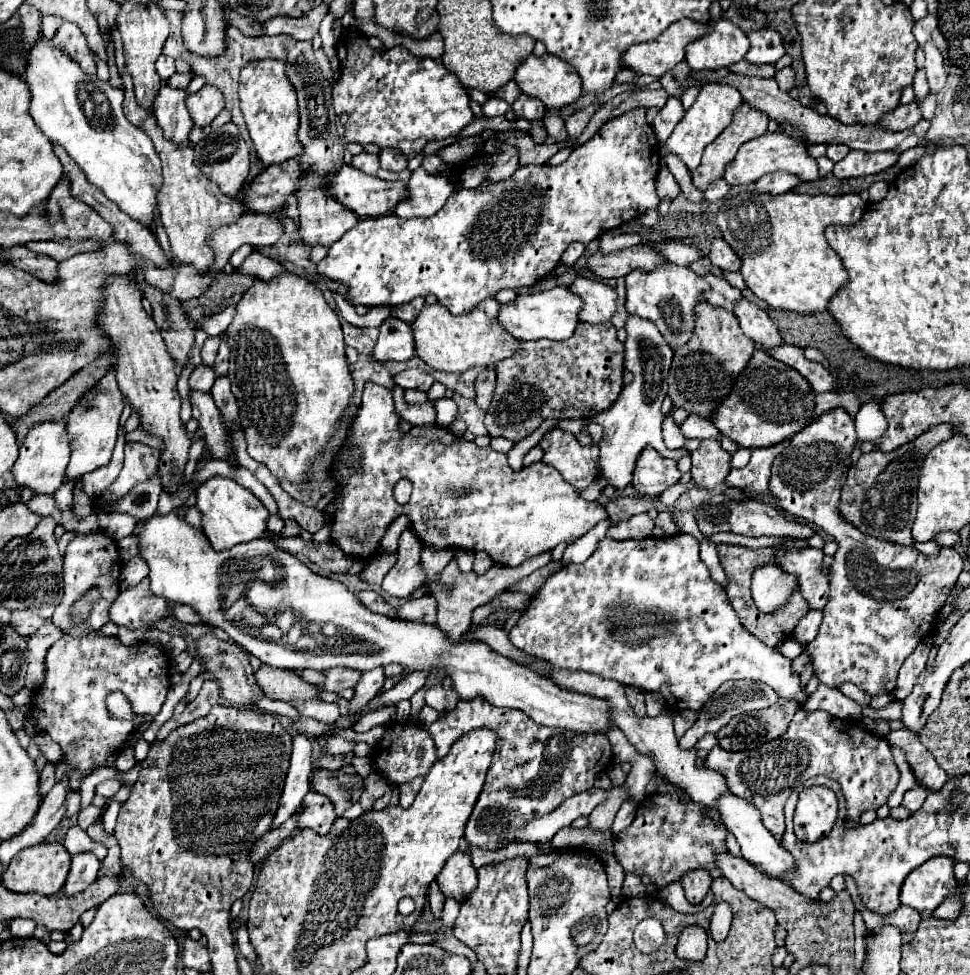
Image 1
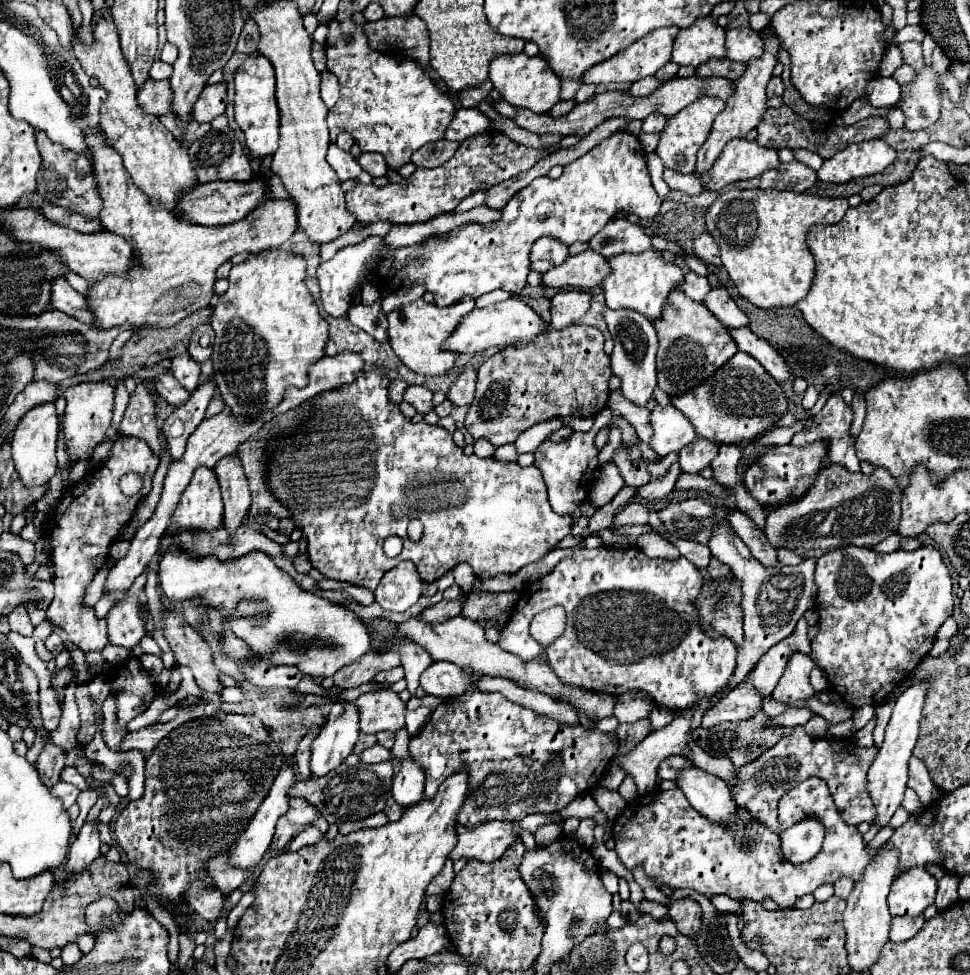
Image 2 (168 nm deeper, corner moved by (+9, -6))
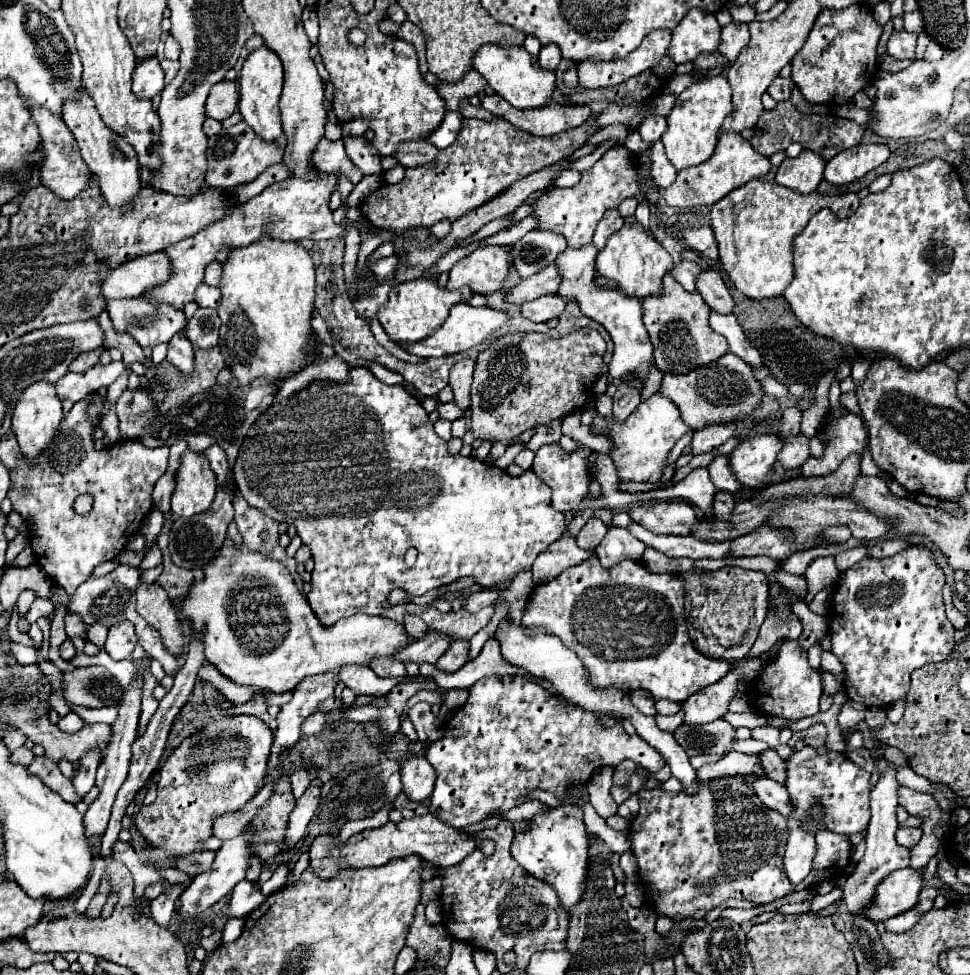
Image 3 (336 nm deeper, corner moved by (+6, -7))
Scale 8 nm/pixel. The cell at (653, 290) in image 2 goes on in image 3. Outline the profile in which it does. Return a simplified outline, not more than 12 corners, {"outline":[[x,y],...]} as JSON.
{"outline":[[639,222],[597,254],[597,272],[635,298],[659,294],[669,252]]}

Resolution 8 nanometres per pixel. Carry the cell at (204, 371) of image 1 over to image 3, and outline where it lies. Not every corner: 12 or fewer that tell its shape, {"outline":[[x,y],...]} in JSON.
{"outline":[[185,332],[167,344],[167,360],[181,372],[193,370],[193,346]]}

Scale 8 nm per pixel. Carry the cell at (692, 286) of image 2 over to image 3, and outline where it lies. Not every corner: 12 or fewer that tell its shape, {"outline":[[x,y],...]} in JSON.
{"outline":[[681,260],[671,268],[671,276],[689,292],[695,292],[695,262]]}

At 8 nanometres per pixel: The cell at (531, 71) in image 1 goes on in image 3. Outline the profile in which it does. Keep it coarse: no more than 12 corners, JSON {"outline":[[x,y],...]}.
{"outline":[[485,44],[471,66],[517,108],[543,106],[555,74],[523,46]]}

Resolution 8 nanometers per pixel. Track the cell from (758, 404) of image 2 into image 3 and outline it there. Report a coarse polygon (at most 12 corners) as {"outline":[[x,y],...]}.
{"outline":[[729,352],[659,392],[701,430],[749,416],[763,398],[751,366]]}

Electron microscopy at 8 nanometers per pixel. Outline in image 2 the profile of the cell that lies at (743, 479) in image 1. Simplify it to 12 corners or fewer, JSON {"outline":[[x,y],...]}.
{"outline":[[832,395],[792,443],[828,439],[826,465],[860,469],[852,407]]}

